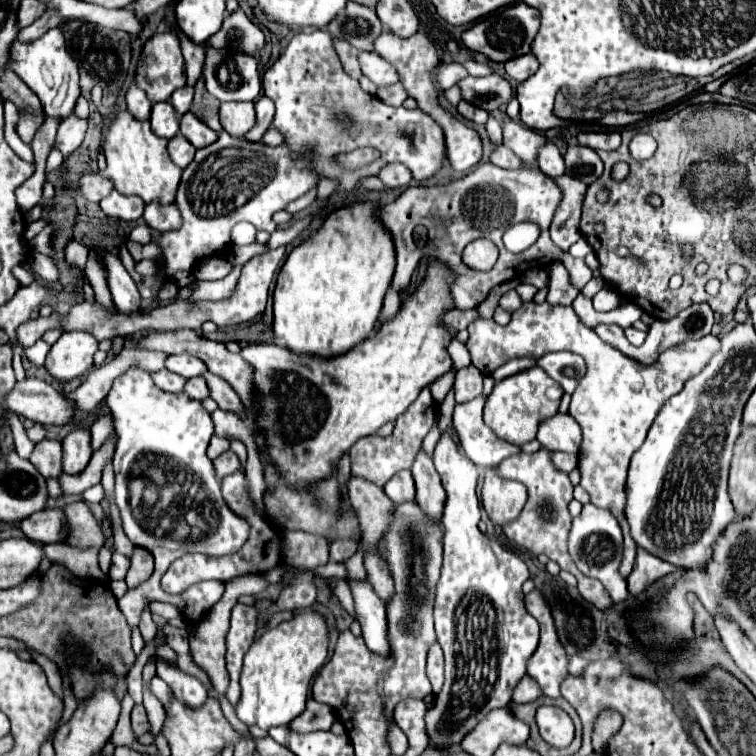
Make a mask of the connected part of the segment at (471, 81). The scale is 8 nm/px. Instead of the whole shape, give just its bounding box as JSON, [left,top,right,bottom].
[458,74,512,112]

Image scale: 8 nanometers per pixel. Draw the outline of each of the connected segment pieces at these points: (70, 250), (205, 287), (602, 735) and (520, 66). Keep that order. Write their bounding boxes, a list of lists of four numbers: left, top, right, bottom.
[[64,240,88,268],[190,266,240,300],[592,710,622,754],[504,54,538,84]]

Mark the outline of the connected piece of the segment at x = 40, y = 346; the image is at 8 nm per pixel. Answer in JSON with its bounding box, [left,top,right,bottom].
[24,340,50,368]

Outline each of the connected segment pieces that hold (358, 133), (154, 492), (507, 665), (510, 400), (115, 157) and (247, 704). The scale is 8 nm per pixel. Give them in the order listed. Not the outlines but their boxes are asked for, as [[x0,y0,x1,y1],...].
[[262,30,446,192],[106,366,250,626],[426,426,540,750],[484,366,564,446],[99,110,182,204],[236,610,330,730]]

